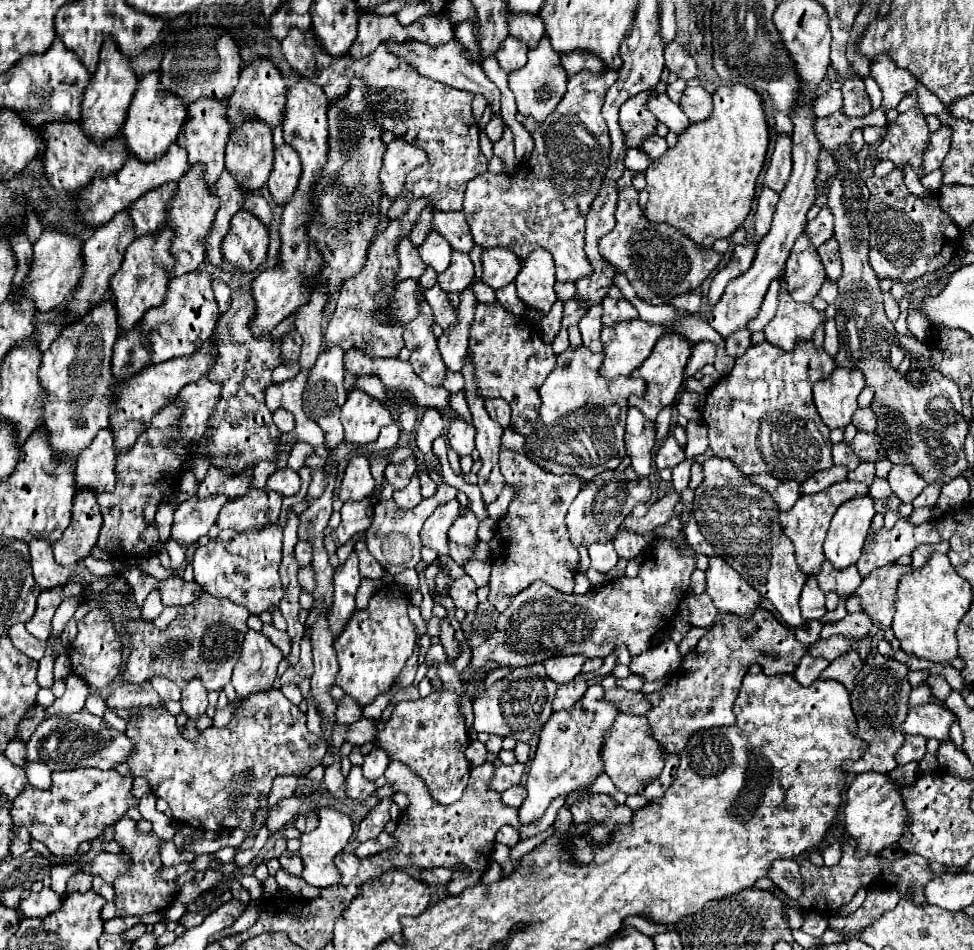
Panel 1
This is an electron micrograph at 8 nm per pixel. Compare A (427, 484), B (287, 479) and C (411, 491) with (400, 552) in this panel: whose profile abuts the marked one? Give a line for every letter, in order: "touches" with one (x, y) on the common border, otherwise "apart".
A: touches (432, 495)
B: apart
C: touches (405, 508)

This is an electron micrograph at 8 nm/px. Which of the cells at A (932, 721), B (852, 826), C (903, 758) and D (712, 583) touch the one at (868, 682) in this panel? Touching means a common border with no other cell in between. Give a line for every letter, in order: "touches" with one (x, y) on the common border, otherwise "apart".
A: touches (903, 722)
B: touches (873, 770)
C: touches (897, 751)
D: apart

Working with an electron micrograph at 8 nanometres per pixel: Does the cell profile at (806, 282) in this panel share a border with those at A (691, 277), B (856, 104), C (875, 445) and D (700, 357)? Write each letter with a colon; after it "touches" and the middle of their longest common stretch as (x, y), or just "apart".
A: apart
B: apart
C: apart
D: apart

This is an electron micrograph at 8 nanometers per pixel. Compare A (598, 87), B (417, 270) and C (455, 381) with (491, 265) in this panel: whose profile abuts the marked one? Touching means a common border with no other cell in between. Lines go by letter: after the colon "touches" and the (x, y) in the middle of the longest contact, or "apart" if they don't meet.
A: touches (507, 249)
B: apart
C: apart

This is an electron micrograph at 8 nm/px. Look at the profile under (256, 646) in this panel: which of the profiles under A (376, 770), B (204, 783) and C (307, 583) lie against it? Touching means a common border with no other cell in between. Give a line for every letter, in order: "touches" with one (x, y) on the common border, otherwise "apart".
A: apart
B: touches (257, 692)
C: apart

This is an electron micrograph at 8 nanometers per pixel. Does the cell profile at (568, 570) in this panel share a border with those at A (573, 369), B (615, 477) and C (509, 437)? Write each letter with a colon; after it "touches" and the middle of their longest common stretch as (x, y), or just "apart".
A: touches (548, 469)
B: touches (565, 522)
C: touches (510, 449)

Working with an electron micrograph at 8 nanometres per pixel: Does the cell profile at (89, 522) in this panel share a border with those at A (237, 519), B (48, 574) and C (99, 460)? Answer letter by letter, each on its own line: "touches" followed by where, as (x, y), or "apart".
A: apart
B: touches (58, 561)
C: touches (89, 488)

